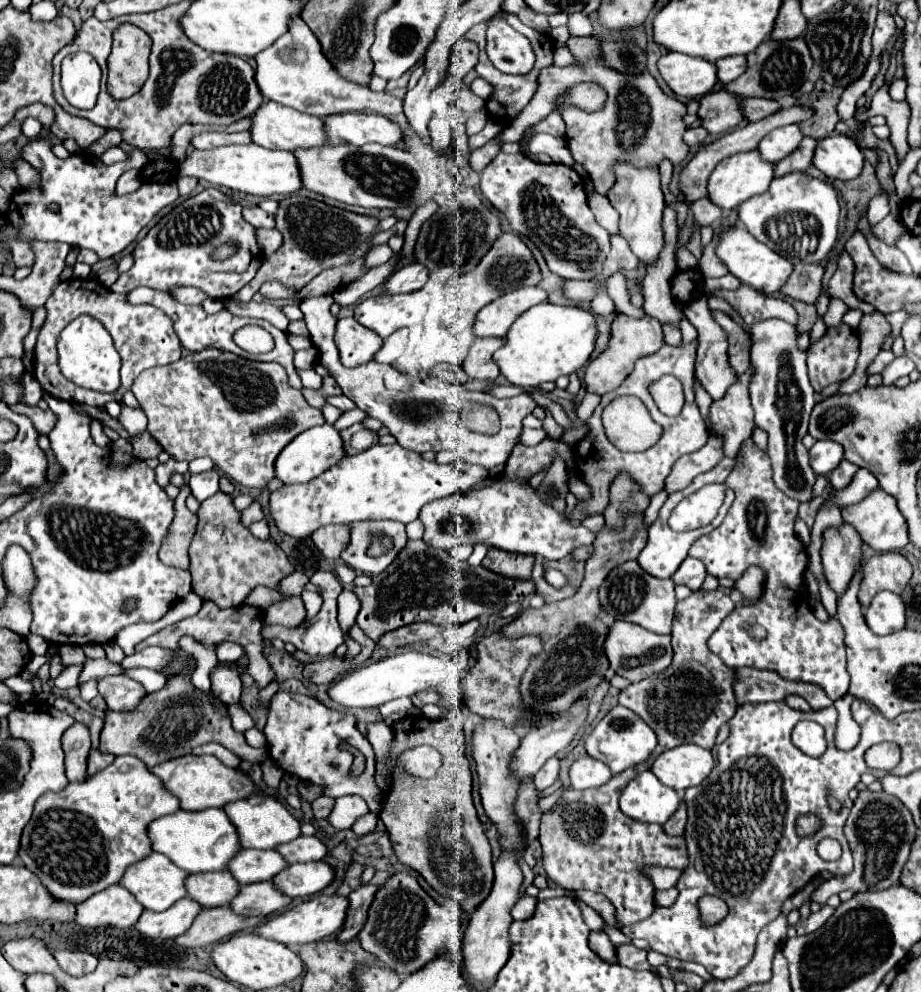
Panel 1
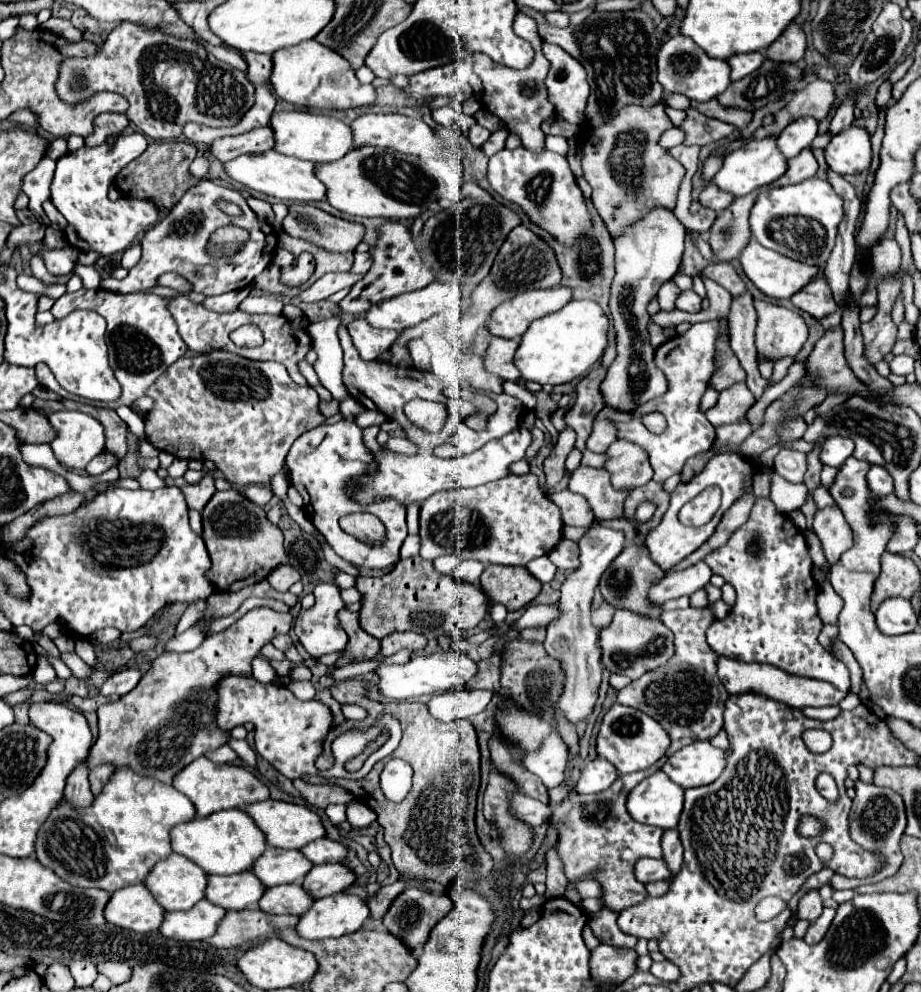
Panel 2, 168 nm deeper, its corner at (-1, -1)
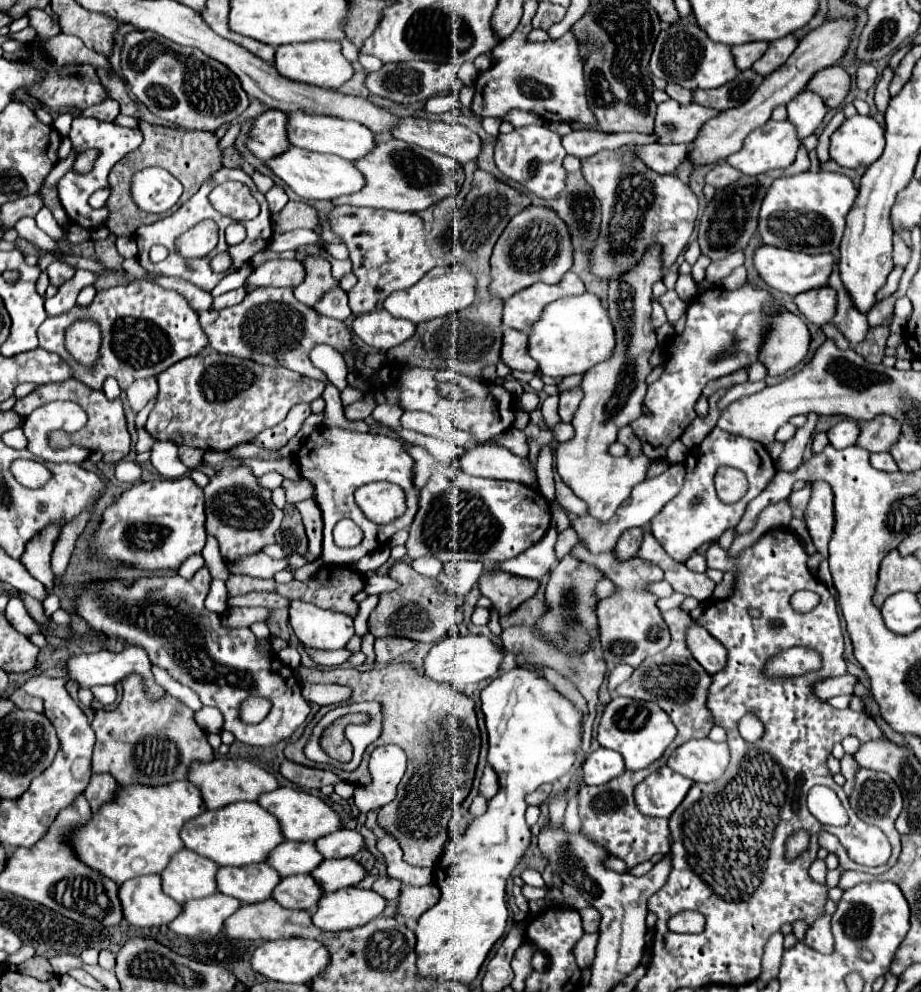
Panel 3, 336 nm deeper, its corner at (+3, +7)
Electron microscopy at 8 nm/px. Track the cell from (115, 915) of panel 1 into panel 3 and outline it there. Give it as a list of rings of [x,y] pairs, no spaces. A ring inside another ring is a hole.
[[[159,875],[133,877],[119,887],[123,917],[135,927],[167,925],[181,913],[181,905],[161,889]]]

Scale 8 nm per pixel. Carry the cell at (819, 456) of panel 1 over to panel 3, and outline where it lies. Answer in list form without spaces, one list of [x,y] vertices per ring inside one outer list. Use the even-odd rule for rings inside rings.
[[[845,419],[837,425],[833,425],[829,431],[827,431],[827,437],[829,437],[829,443],[835,447],[835,449],[845,449],[845,447],[851,447],[855,445],[857,437],[859,437],[859,427],[855,421],[851,419]]]

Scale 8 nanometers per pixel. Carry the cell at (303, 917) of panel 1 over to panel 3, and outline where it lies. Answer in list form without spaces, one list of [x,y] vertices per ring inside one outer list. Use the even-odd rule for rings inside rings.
[[[345,887],[325,893],[313,913],[313,925],[325,931],[345,931],[369,923],[385,909],[385,899],[373,891]]]

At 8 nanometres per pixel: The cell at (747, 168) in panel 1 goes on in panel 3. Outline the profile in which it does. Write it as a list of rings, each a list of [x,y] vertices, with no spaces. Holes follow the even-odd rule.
[[[767,121],[763,127],[749,133],[741,151],[725,161],[743,175],[759,175],[771,169],[785,169],[795,161],[801,141],[789,121]]]

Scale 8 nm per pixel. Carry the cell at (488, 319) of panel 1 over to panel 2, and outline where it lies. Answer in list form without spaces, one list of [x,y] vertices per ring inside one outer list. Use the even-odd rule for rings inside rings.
[[[553,287],[547,291],[525,291],[511,301],[501,303],[489,321],[489,331],[497,337],[521,337],[531,321],[563,309],[573,299],[573,289]]]

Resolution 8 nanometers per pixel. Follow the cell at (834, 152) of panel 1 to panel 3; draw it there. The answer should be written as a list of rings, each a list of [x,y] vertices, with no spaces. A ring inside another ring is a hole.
[[[853,115],[831,135],[829,155],[841,167],[857,169],[871,165],[885,147],[883,129],[869,115]]]

